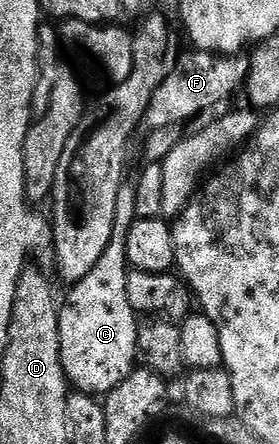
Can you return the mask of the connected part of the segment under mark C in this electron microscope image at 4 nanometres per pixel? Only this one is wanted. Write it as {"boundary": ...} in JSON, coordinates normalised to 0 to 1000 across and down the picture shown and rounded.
{"boundary":[[[448,408],[419,435],[419,489],[405,507],[405,543],[391,561],[362,570],[362,588],[333,597],[333,615],[265,640],[211,696],[219,750],[219,822],[240,842],[240,860],[272,883],[344,894],[380,892],[487,824],[491,703],[462,687],[455,667],[455,572],[448,543],[491,480],[484,414]]]}

